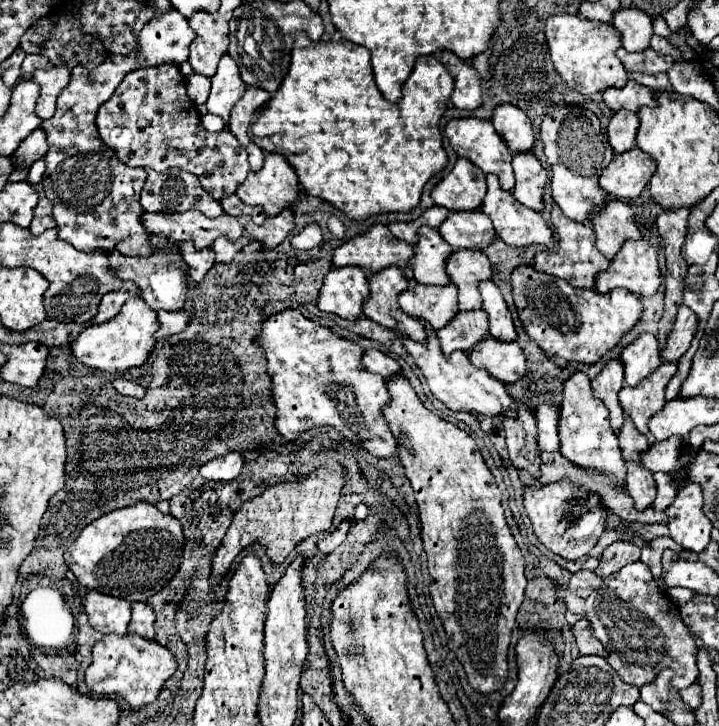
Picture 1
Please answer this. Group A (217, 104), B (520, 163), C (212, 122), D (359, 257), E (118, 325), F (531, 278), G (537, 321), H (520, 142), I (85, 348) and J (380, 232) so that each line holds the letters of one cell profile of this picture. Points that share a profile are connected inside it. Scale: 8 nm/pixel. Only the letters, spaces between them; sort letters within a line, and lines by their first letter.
A
B
C
D J
E I
F G
H

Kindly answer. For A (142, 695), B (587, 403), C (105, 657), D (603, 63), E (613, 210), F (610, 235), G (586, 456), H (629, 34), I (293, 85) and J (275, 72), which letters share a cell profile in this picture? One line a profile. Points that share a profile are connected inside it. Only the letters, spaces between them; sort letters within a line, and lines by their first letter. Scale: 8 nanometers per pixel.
A C
B G
D
E F
H
I
J

